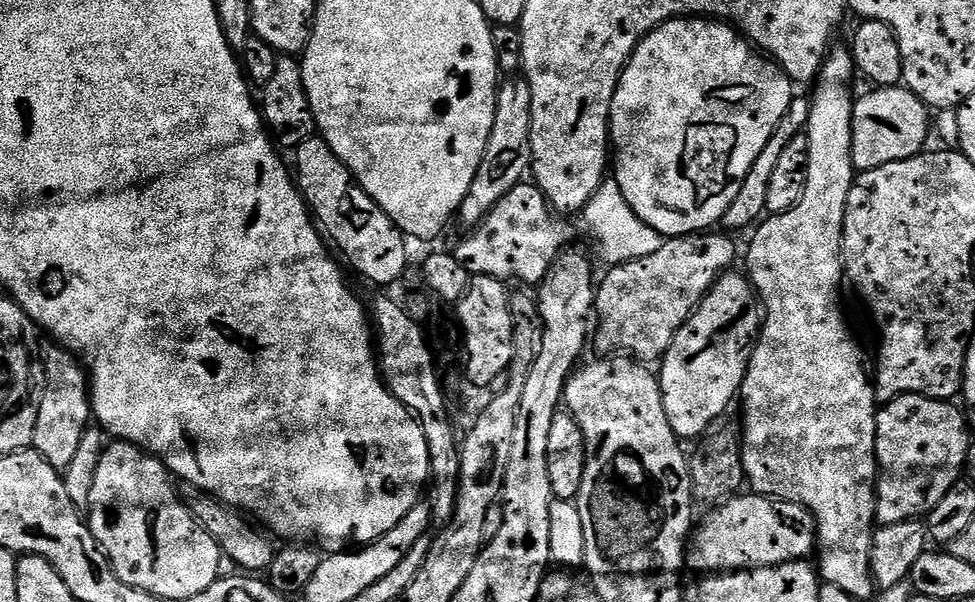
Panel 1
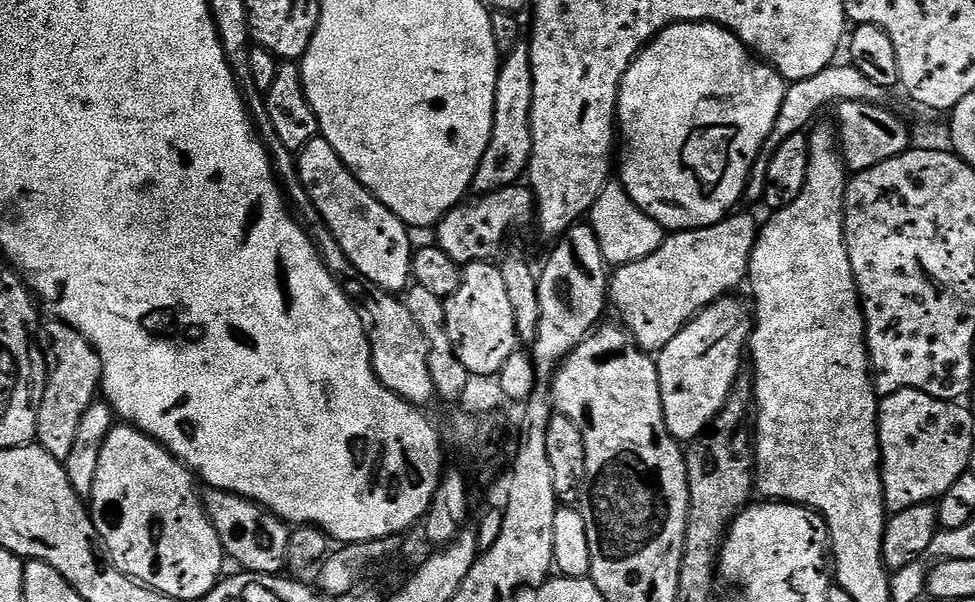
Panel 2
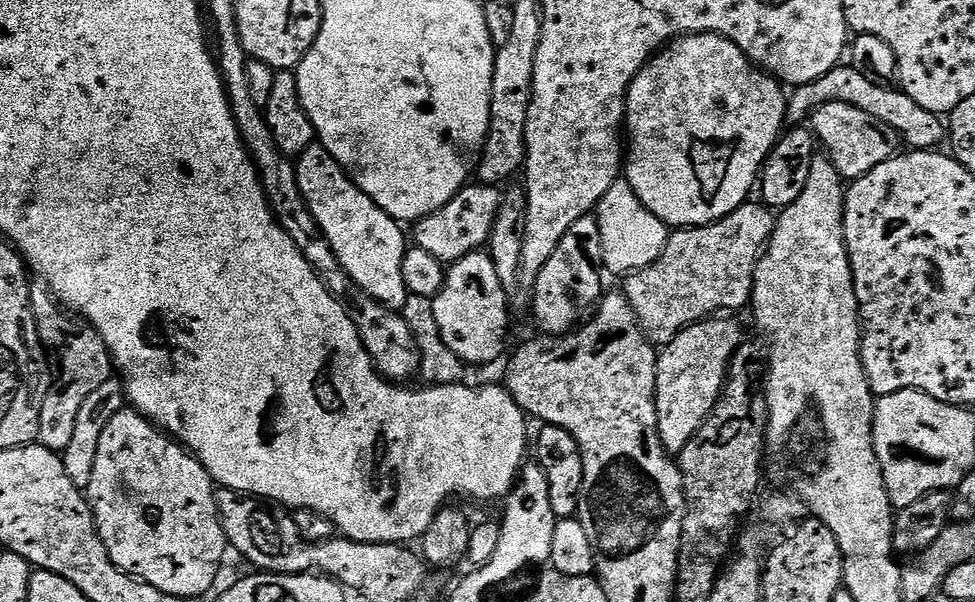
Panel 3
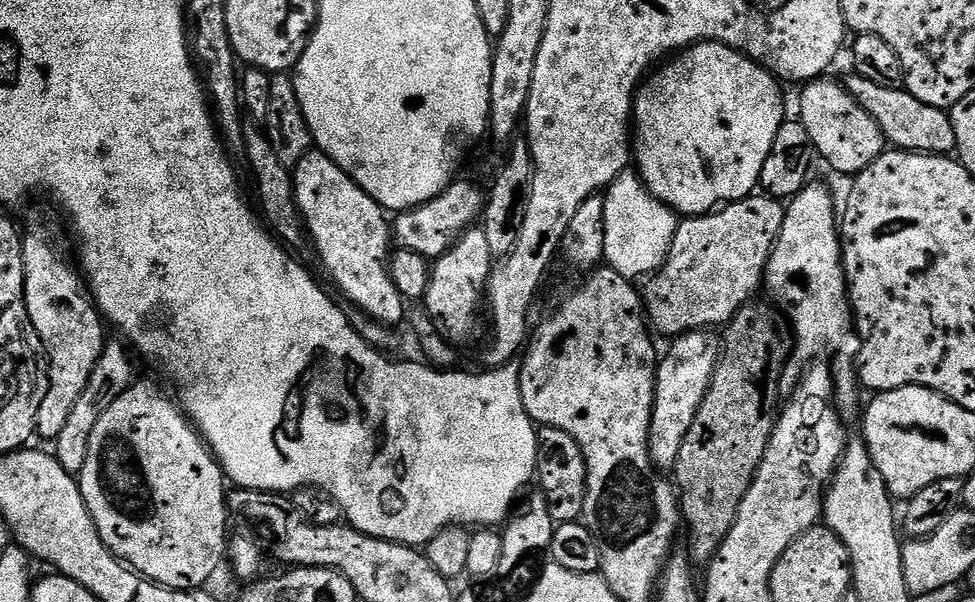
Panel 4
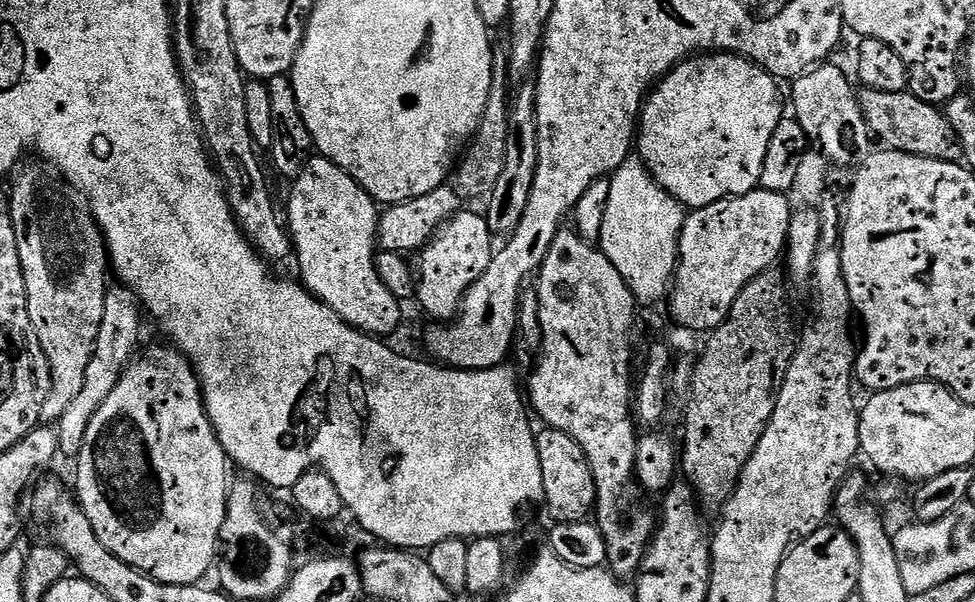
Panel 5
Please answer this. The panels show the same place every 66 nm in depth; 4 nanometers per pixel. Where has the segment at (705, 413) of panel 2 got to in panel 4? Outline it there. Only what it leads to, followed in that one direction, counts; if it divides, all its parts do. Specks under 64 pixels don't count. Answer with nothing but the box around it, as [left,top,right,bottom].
[648,330,721,469]

